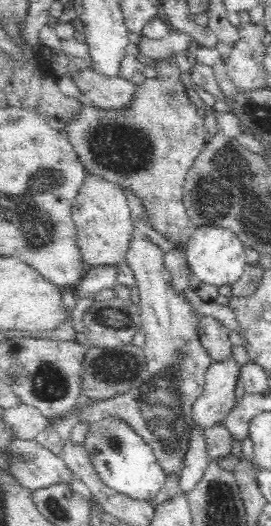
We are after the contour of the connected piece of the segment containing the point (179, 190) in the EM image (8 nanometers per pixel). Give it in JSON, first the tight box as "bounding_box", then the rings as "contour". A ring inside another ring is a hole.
{"bounding_box":[62,56,209,247],"contour":[[[175,56],[158,59],[152,62],[152,65],[157,71],[157,76],[146,78],[146,81],[137,85],[132,101],[127,106],[120,109],[104,109],[82,100],[74,117],[70,118],[70,123],[62,131],[66,133],[68,142],[77,152],[79,161],[88,173],[114,184],[120,190],[128,189],[130,193],[134,193],[144,205],[144,217],[151,227],[174,247],[186,247],[197,228],[183,203],[186,177],[194,161],[206,148],[209,136],[204,127],[205,119],[198,116],[196,106],[189,99],[186,87],[180,80]]]}

